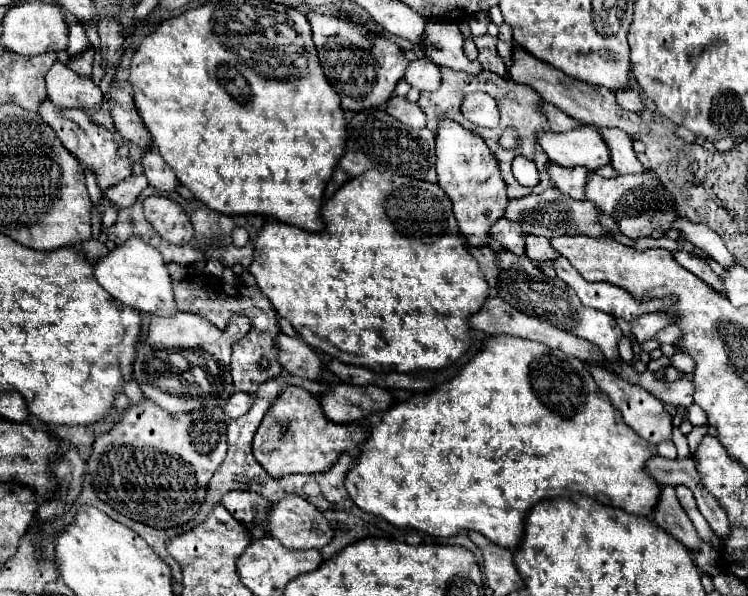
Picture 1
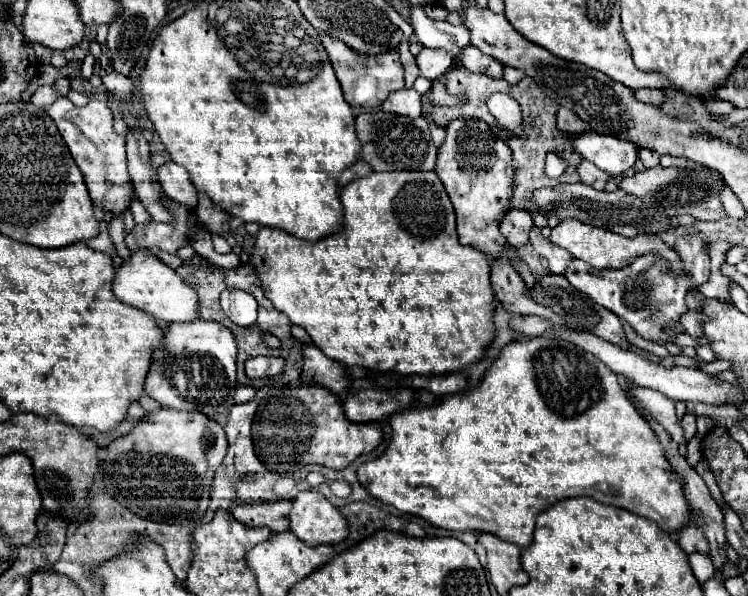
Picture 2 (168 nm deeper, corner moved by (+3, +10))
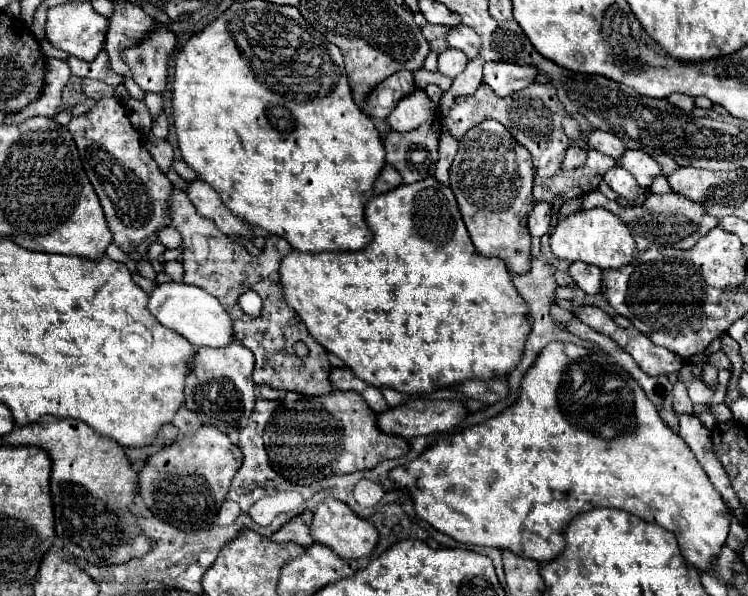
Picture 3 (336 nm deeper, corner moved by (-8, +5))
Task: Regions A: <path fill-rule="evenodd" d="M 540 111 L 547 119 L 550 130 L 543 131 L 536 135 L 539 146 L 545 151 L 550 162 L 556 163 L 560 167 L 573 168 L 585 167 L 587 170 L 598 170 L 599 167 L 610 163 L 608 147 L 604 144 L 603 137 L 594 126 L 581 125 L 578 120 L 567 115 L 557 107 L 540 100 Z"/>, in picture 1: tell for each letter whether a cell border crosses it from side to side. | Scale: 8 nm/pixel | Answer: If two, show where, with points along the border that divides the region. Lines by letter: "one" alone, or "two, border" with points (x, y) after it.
A: two, border (580, 126), (562, 131), (550, 130)

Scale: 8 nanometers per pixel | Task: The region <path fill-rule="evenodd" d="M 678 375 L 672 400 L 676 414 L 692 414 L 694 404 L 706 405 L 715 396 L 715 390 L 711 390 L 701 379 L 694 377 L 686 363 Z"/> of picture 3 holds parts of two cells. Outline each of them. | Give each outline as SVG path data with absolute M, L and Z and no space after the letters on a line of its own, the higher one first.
M686 363L678 375L685 381L688 396L694 404L706 405L715 396L715 390L711 390L701 379L694 377Z
M678 377L676 384L673 388L673 411L676 414L692 414L694 411L694 403L688 396L685 381Z

